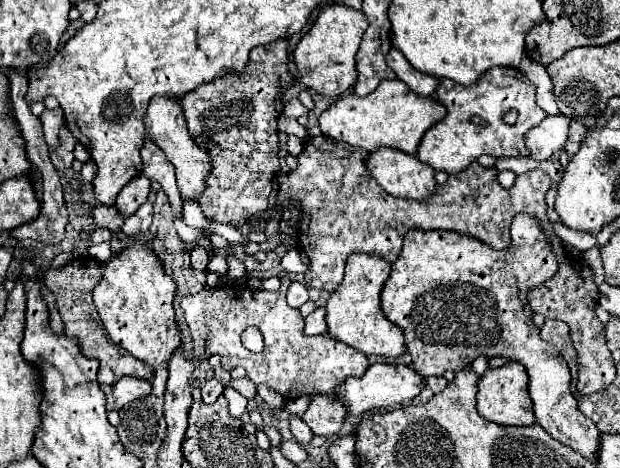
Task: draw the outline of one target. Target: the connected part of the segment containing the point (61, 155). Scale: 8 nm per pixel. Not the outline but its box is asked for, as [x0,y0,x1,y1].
[51,127,75,169]

